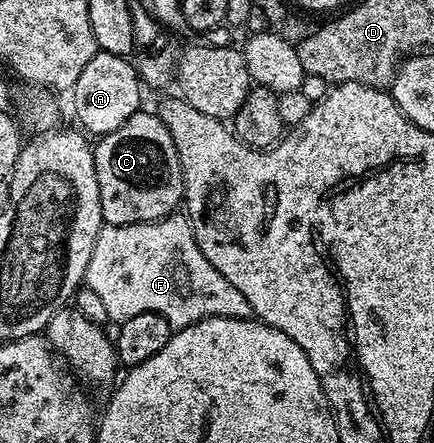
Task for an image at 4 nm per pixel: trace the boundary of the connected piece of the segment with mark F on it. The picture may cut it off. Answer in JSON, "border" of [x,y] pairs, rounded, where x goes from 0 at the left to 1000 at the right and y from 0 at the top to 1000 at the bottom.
{"border":[[[399,479],[362,501],[233,510],[194,637],[230,670],[251,720],[267,731],[318,713],[318,704],[371,709],[399,747],[477,718],[583,716],[567,668],[465,578],[424,479]]]}

